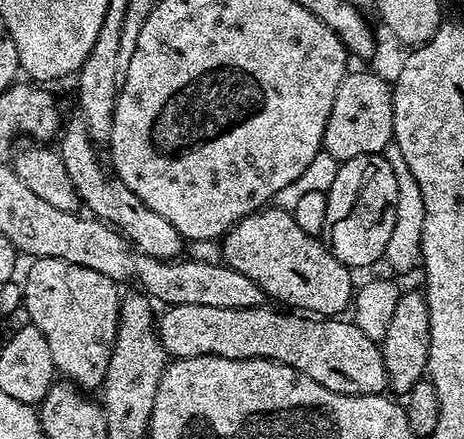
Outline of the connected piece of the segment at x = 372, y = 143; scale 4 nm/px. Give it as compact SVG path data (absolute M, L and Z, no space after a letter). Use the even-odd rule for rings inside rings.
M353 69L345 73L342 84L334 96L334 108L330 108L330 120L326 120L323 149L338 161L345 162L354 156L383 154L386 147L393 145L394 108L392 86L376 74Z

